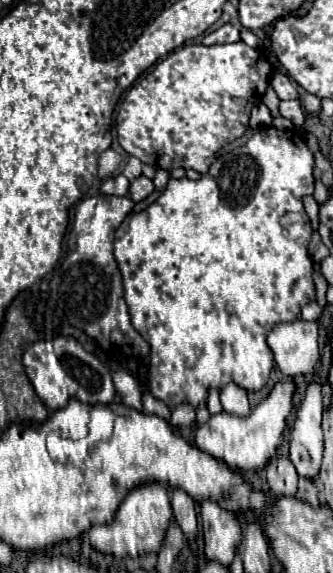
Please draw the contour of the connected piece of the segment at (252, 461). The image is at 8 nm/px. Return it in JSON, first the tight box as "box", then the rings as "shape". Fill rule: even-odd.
{"box":[194,381,296,471],"shape":[[[280,381],[274,385],[270,395],[250,411],[250,415],[238,417],[238,415],[230,415],[226,411],[212,415],[208,423],[196,427],[194,445],[198,449],[210,453],[212,457],[224,461],[232,469],[242,469],[242,471],[262,469],[284,441],[286,421],[292,411],[294,393],[296,393],[294,381]]]}

